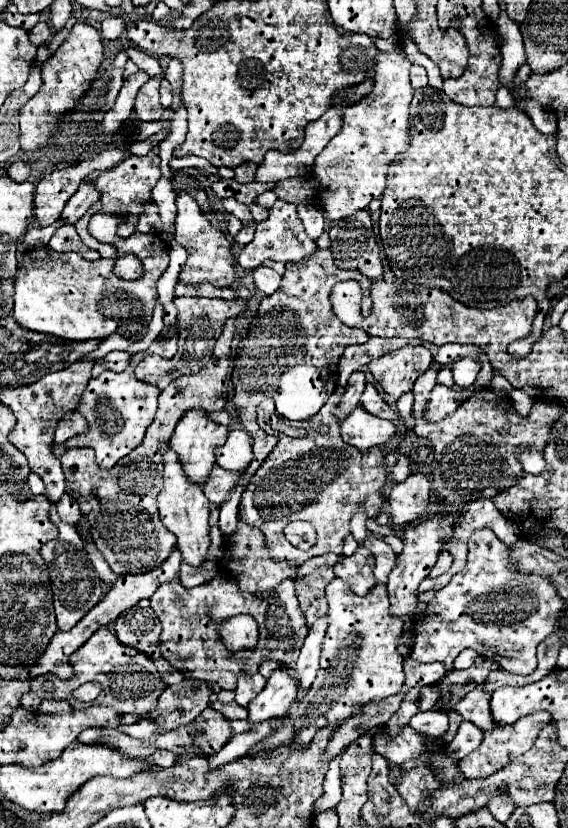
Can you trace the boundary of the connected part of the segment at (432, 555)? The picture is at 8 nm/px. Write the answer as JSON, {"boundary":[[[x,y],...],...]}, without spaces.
{"boundary":[[[432,514],[428,520],[418,522],[416,526],[410,526],[404,530],[404,552],[398,556],[396,568],[390,572],[386,588],[388,588],[388,598],[390,598],[390,614],[406,620],[412,620],[414,610],[416,610],[416,594],[420,582],[430,574],[430,568],[434,566],[442,542],[452,534],[452,524],[456,522],[456,514],[448,514],[444,520],[438,514]]]}

